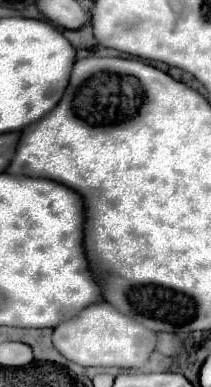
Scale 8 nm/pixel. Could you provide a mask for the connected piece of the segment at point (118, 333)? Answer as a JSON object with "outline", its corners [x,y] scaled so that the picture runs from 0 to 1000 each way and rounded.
{"outline":[[[483,780],[417,791],[370,817],[294,832],[256,853],[256,894],[294,920],[379,941],[379,946],[550,946],[550,951],[673,951],[730,899],[739,899],[739,858],[682,848],[682,837],[645,837],[626,817],[588,817],[550,806],[531,786]]]}

